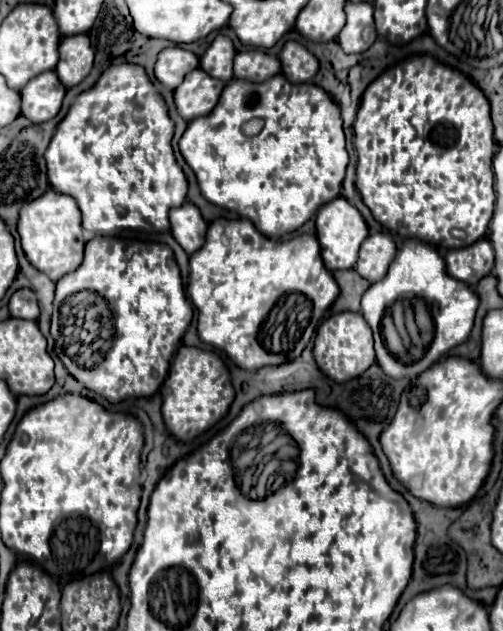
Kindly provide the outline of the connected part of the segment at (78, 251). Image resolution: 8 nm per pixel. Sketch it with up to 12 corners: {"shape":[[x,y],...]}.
{"shape":[[48,189],[26,203],[18,233],[52,281],[82,263],[76,201]]}

